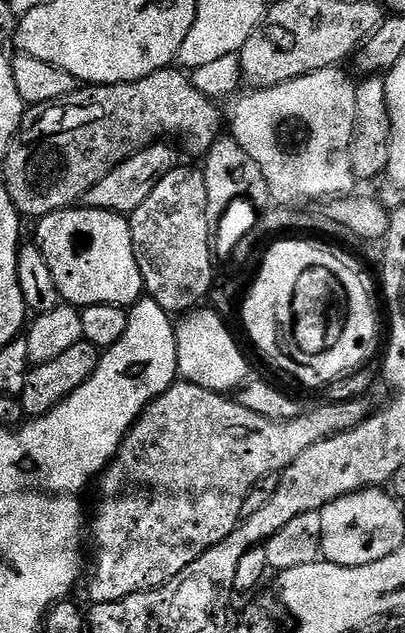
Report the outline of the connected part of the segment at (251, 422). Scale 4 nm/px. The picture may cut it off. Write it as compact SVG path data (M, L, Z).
M187 381L173 383L169 391L162 393L153 403L148 404L148 408L140 414L140 418L128 430L128 436L122 441L119 451L103 474L99 476L100 500L96 503L96 520L93 523L91 520L90 523L90 539L91 542L92 539L96 542L96 568L92 571L92 584L88 587L91 602L97 604L122 601L122 597L130 597L139 591L153 591L163 583L168 583L174 577L178 577L178 573L182 573L182 569L186 569L191 563L198 561L198 557L202 557L202 553L206 553L206 549L218 545L218 541L230 537L232 530L240 526L243 502L246 501L247 495L256 483L262 481L267 475L285 471L291 463L298 461L298 457L302 457L302 453L306 453L306 449L310 449L310 445L318 445L318 441L326 441L338 433L346 433L350 429L362 425L362 421L370 418L372 412L377 410L381 403L382 399L376 395L360 395L357 399L344 399L341 403L324 403L321 407L314 408L313 411L305 410L293 419L271 419L262 417L258 413L250 413L250 409L237 403L235 398L219 391L202 389Z

